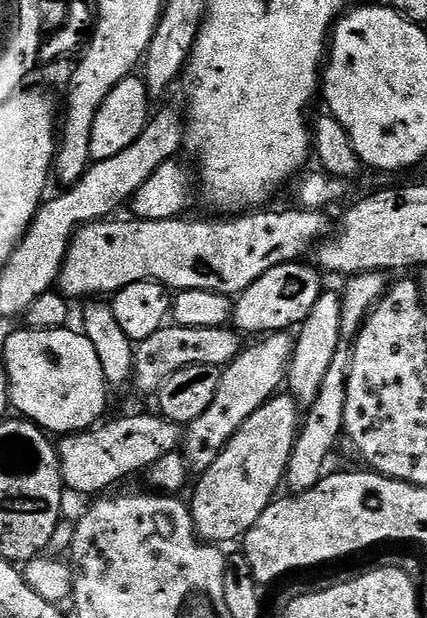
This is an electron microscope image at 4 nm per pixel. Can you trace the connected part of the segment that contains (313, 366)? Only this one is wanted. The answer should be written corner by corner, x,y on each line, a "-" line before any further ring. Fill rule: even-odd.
325,291
320,294
318,303
310,315
298,326
295,334
294,355
288,364
287,392
295,399
301,410
307,411
318,399
318,391
322,388
322,382
326,379
326,371
330,371
330,362
334,359
334,351
338,351
338,343
342,339
342,303
339,292

